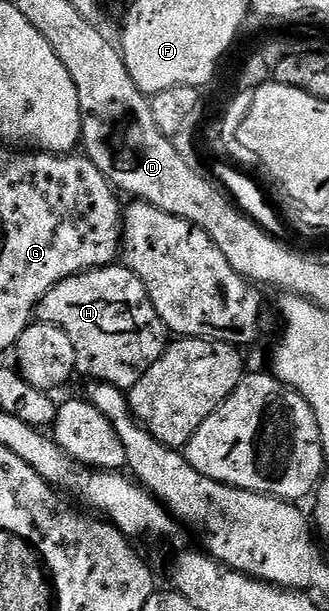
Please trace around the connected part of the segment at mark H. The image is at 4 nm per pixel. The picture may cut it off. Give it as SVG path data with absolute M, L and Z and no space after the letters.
M126 265L96 267L61 281L56 287L49 289L47 296L41 300L37 315L42 322L57 325L65 329L65 333L69 333L73 349L77 349L79 354L78 370L82 374L84 371L88 380L114 383L116 387L126 388L138 379L144 369L159 360L163 355L163 348L169 342L161 317L157 317L157 309L145 285Z

